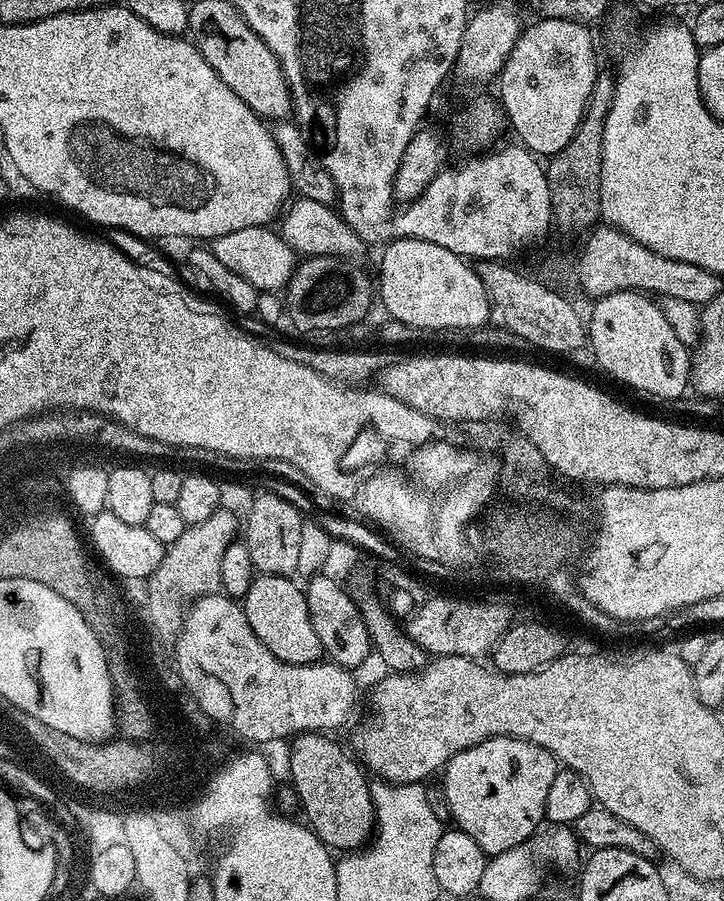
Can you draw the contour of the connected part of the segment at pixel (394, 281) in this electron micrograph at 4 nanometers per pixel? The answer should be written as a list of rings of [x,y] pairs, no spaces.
[[[393,240],[383,249],[384,257],[380,260],[380,280],[378,276],[378,300],[384,303],[384,308],[389,317],[394,320],[400,320],[413,330],[419,328],[472,328],[472,330],[483,329],[489,323],[488,308],[490,310],[490,297],[487,290],[484,289],[484,283],[478,278],[475,267],[465,257],[456,256],[450,250],[438,246],[434,242],[425,240]]]

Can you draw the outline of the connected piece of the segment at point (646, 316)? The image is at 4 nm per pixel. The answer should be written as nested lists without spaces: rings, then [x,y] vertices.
[[[615,292],[614,294],[610,294],[609,296],[601,296],[599,299],[595,301],[596,304],[592,308],[592,317],[589,315],[586,320],[586,336],[587,339],[590,341],[590,348],[592,344],[592,352],[594,355],[596,355],[596,360],[598,363],[601,364],[602,367],[605,368],[606,371],[609,372],[610,375],[613,376],[614,379],[616,380],[621,380],[622,383],[624,384],[629,384],[630,387],[632,388],[637,388],[638,391],[640,392],[645,392],[646,395],[648,396],[661,396],[662,399],[664,400],[676,400],[679,398],[680,395],[683,394],[684,391],[687,390],[687,388],[690,388],[690,348],[689,345],[683,344],[682,342],[678,342],[678,337],[675,336],[674,334],[674,326],[670,326],[670,322],[666,322],[666,314],[664,313],[663,310],[661,310],[659,303],[651,295],[645,294],[643,292]]]

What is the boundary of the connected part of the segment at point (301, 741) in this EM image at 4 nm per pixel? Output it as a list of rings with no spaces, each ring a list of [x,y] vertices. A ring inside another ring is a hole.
[[[304,732],[293,737],[290,752],[290,774],[294,788],[306,812],[305,819],[317,837],[331,849],[349,852],[362,848],[375,831],[376,811],[373,808],[371,781],[359,761],[325,733]]]

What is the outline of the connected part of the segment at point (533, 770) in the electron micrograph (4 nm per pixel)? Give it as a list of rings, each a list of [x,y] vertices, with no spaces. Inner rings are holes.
[[[491,736],[488,740],[478,742],[478,746],[470,746],[454,754],[454,758],[450,758],[442,769],[444,793],[452,815],[451,823],[470,834],[470,838],[482,846],[485,856],[489,858],[519,844],[527,844],[545,823],[546,793],[554,782],[557,767],[558,761],[545,748],[516,736]]]

